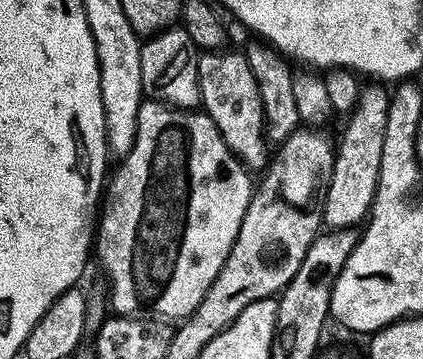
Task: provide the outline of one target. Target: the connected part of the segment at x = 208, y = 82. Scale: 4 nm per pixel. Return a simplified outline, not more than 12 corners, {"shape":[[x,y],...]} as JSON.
{"shape":[[245,54],[199,58],[205,114],[251,173],[272,159]]}

